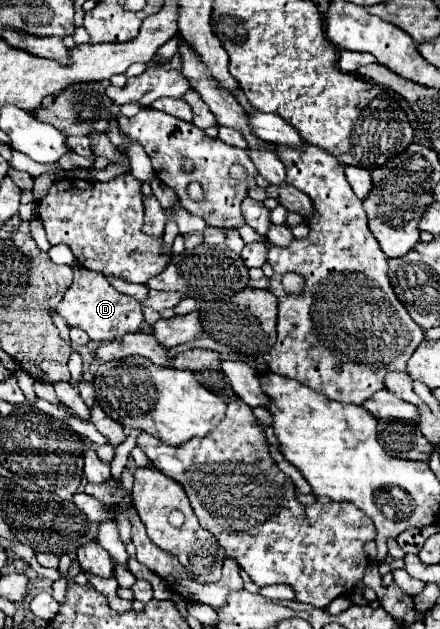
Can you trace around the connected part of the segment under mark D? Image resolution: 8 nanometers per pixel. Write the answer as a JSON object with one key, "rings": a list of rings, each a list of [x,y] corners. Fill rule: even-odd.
{"rings":[[[75,267],[73,285],[65,293],[63,301],[55,309],[49,309],[49,313],[57,313],[59,317],[63,317],[69,327],[83,329],[97,343],[119,339],[125,333],[135,333],[143,325],[143,311],[137,299],[119,293],[103,275],[91,273],[83,267]]]}

